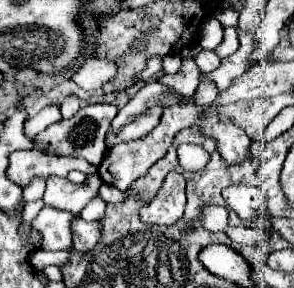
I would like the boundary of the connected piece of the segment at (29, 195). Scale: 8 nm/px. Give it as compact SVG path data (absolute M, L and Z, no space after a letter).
M40 177L32 179L32 183L24 187L24 195L22 195L24 201L36 201L36 199L42 199L44 187L46 187L46 181L44 181L44 179L40 179Z

